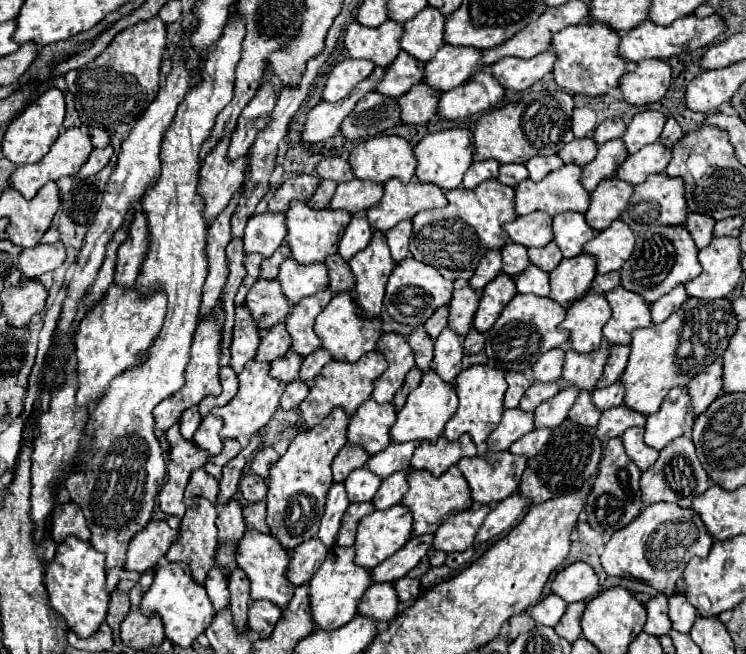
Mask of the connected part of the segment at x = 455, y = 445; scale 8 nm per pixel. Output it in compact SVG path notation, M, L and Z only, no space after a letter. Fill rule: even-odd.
M461 435L457 441L441 437L437 443L419 443L413 453L413 469L429 469L433 475L443 475L451 465L457 465L461 457L473 457L477 453L475 443L469 435Z

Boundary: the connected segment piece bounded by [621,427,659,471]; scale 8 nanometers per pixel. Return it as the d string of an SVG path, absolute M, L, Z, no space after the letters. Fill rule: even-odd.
M631 427L629 431L623 433L623 445L625 445L625 451L627 455L635 461L635 465L645 471L647 467L651 467L659 455L657 449L653 447L647 447L645 441L643 441L643 427Z

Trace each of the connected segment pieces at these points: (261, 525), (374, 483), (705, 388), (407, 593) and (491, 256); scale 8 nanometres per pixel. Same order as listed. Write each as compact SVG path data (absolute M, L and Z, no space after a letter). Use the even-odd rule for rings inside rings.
M259 501L255 505L247 505L243 509L243 517L245 517L245 523L247 527L253 527L261 533L269 533L269 527L267 527L267 511L265 511L265 501Z
M367 465L361 469L351 471L351 475L345 481L347 487L347 497L351 503L361 503L361 501L371 501L373 495L377 493L381 485L381 477L375 475Z
M715 361L709 367L705 367L703 373L695 375L691 379L691 383L687 385L691 401L693 401L693 411L695 415L699 415L701 411L705 411L723 391L723 361Z
M403 577L395 581L395 589L399 595L399 601L411 601L417 599L421 595L421 583L419 579L411 579L411 577Z
M491 249L483 255L483 259L479 261L479 267L475 271L475 275L471 277L469 285L475 291L481 291L491 279L495 279L501 273L501 251L499 249Z

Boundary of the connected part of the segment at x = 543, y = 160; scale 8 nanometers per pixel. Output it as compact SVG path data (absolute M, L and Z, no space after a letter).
M537 155L533 159L529 159L525 163L525 167L529 169L529 177L533 181L541 181L545 175L549 175L551 171L557 171L561 169L565 163L559 155L549 155L549 157L543 157L543 155Z

